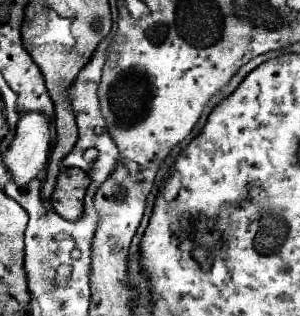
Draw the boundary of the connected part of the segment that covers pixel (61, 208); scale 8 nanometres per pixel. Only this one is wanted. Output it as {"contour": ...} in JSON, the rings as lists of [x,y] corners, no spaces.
{"contour":[[[67,168],[59,174],[57,186],[51,198],[53,210],[65,220],[79,220],[83,216],[83,198],[91,184],[87,172],[79,168]]]}

